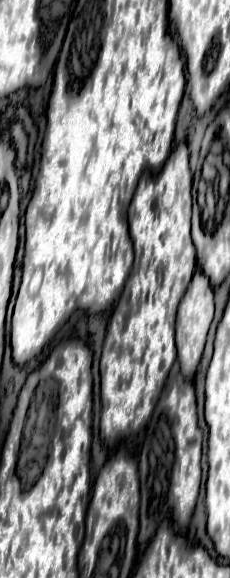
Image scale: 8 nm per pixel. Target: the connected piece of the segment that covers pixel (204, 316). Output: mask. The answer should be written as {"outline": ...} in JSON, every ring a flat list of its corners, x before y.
{"outline":[[196,268,194,276,180,300,178,306,178,314,176,314,176,350,178,350,178,362,180,362,180,370,186,378,194,380,204,344,206,344,206,334,210,328,214,316,214,288,210,284,210,280]]}

